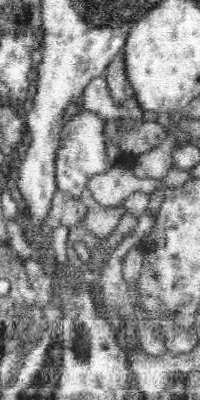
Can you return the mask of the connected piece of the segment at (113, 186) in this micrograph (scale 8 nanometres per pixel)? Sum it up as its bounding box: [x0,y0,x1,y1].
[86,166,165,206]

